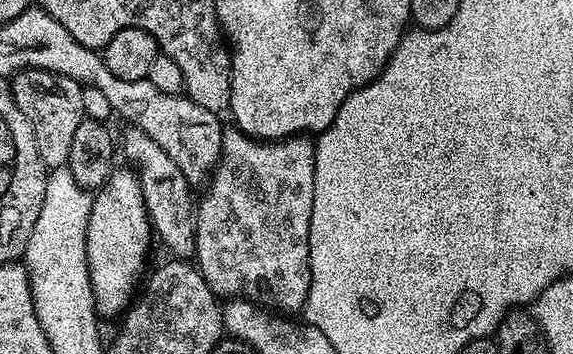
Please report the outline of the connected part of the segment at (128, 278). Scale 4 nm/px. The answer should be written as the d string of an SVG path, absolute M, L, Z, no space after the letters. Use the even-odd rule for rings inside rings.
M113 170L108 183L95 192L88 222L86 257L96 310L101 316L119 316L133 302L131 291L137 290L136 278L148 259L148 246L154 243L152 222L148 219L142 197L142 185L135 171L123 170Z

